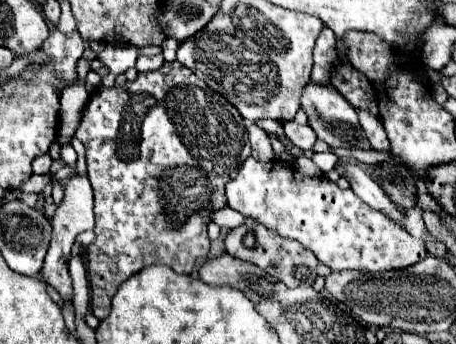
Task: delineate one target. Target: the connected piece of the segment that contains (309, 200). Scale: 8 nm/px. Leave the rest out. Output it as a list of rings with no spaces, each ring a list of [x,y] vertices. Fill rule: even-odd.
[[[249,157],[237,177],[227,183],[227,203],[273,233],[299,241],[333,271],[357,269],[377,273],[403,269],[419,263],[427,255],[423,239],[409,235],[401,225],[389,221],[385,213],[371,209],[351,189],[341,191],[325,175],[305,177],[277,159],[263,163]]]

